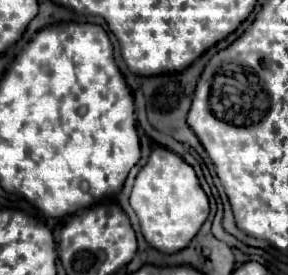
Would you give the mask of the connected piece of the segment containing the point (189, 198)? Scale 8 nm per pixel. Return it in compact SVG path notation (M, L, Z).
M161 146L151 152L149 162L135 178L131 208L139 218L145 240L163 254L175 254L183 250L209 216L209 200L199 186L195 170L181 156Z

